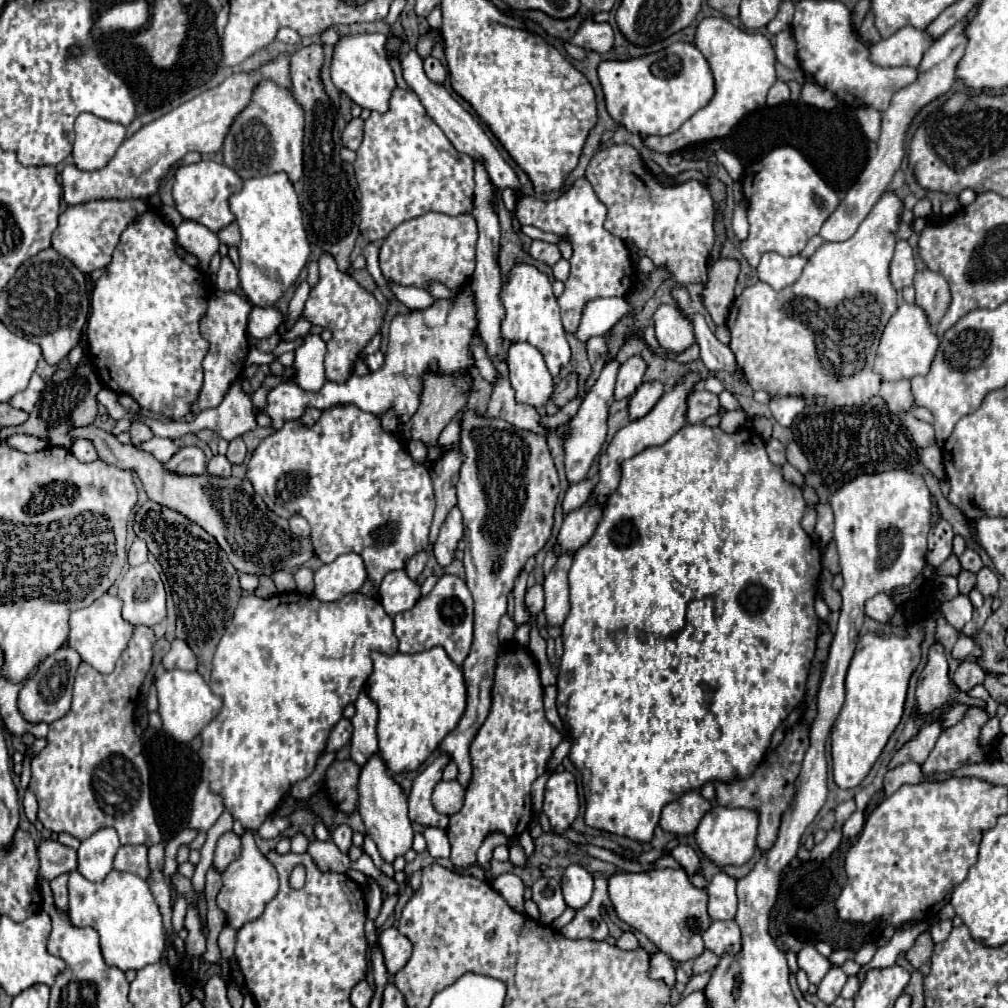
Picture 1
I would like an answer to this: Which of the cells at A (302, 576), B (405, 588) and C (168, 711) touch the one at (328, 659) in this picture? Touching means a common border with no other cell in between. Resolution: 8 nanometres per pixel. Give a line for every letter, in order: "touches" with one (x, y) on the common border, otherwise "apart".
A: touches (305, 593)
B: touches (383, 608)
C: touches (218, 711)

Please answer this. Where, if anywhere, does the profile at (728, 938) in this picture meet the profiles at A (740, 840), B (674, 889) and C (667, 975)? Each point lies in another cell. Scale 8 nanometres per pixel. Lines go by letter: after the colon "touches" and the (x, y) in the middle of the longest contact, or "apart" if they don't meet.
A: apart
B: touches (703, 933)
C: apart

